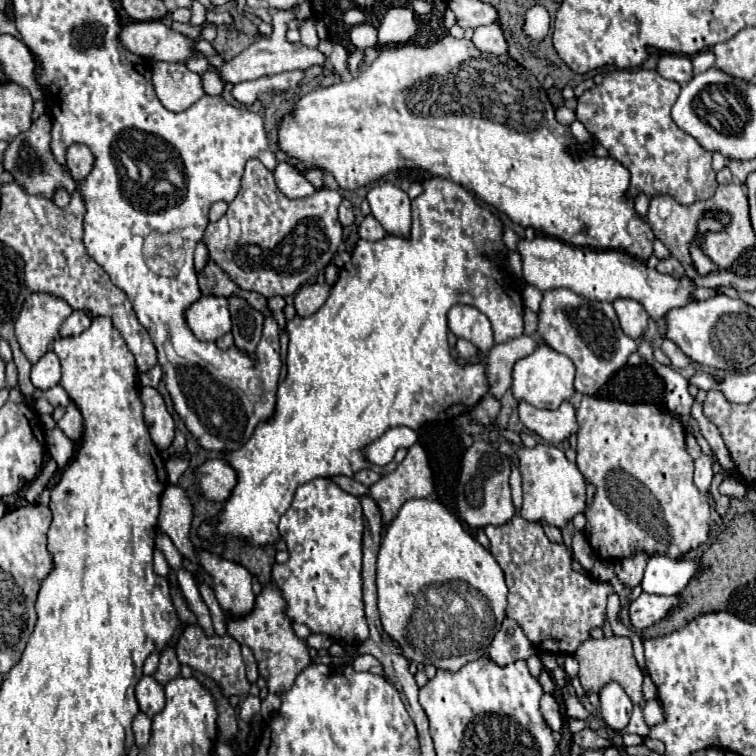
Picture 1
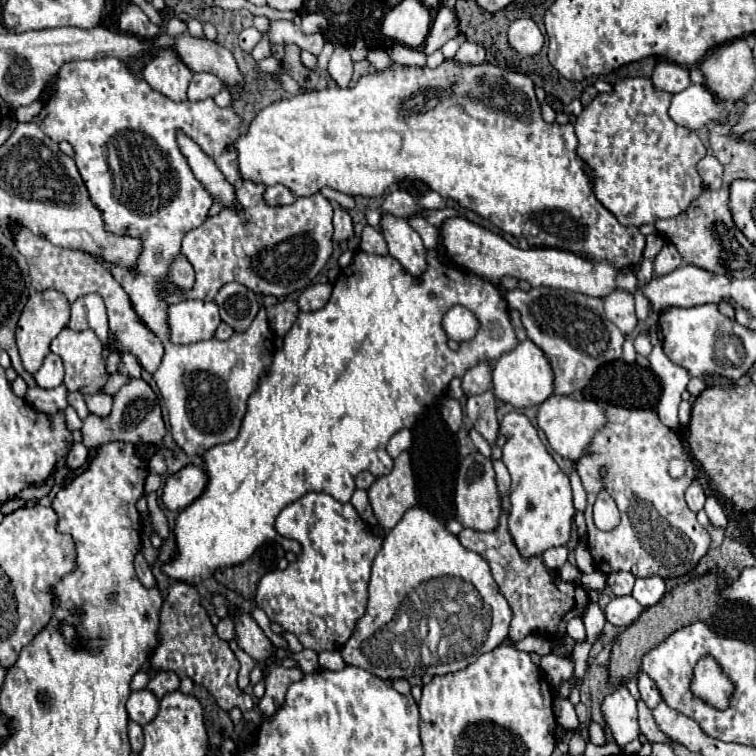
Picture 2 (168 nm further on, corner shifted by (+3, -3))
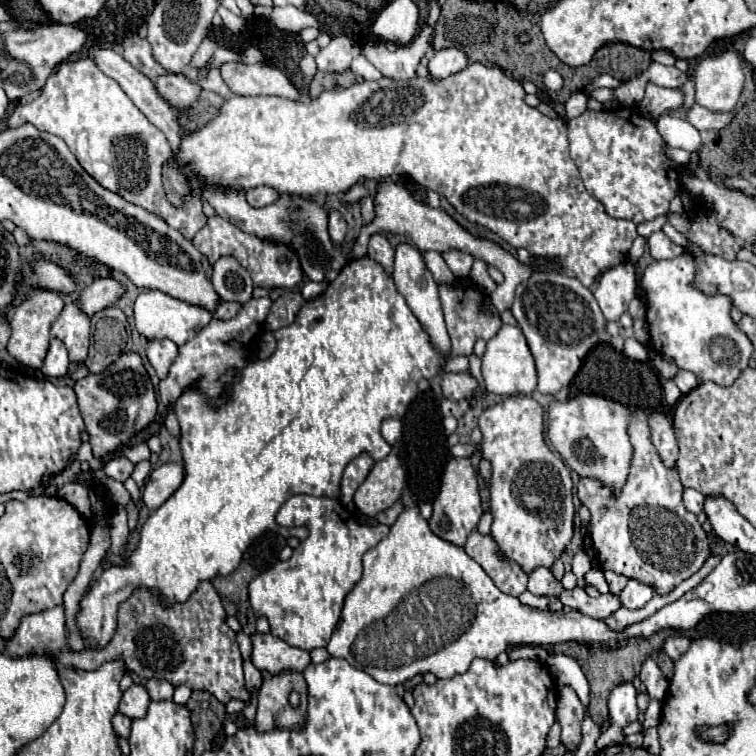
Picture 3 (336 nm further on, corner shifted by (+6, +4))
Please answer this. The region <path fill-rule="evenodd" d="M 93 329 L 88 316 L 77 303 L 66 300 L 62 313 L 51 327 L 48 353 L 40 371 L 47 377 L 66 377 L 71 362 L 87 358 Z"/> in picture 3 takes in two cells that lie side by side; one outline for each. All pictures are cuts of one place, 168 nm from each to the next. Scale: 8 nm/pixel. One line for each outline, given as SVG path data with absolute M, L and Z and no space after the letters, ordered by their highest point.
M66 300L62 313L51 327L51 337L62 340L71 362L87 358L92 332L91 316L82 312L78 304L71 300Z
M51 337L48 353L46 353L40 371L46 377L62 378L69 373L69 364L71 364L71 360L66 345L63 344L62 340Z

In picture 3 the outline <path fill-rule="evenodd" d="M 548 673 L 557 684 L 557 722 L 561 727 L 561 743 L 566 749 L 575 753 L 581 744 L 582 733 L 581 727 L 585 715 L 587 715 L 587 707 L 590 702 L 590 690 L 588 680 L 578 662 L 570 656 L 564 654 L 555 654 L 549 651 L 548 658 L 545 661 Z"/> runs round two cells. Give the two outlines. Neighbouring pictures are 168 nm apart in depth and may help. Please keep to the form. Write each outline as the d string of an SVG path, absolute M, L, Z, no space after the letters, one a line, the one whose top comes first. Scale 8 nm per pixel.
M549 651L545 665L558 688L561 686L571 686L576 691L584 707L588 707L590 702L588 680L574 658Z
M561 686L557 689L557 722L561 727L561 743L566 749L575 753L581 744L581 727L587 707L571 686Z

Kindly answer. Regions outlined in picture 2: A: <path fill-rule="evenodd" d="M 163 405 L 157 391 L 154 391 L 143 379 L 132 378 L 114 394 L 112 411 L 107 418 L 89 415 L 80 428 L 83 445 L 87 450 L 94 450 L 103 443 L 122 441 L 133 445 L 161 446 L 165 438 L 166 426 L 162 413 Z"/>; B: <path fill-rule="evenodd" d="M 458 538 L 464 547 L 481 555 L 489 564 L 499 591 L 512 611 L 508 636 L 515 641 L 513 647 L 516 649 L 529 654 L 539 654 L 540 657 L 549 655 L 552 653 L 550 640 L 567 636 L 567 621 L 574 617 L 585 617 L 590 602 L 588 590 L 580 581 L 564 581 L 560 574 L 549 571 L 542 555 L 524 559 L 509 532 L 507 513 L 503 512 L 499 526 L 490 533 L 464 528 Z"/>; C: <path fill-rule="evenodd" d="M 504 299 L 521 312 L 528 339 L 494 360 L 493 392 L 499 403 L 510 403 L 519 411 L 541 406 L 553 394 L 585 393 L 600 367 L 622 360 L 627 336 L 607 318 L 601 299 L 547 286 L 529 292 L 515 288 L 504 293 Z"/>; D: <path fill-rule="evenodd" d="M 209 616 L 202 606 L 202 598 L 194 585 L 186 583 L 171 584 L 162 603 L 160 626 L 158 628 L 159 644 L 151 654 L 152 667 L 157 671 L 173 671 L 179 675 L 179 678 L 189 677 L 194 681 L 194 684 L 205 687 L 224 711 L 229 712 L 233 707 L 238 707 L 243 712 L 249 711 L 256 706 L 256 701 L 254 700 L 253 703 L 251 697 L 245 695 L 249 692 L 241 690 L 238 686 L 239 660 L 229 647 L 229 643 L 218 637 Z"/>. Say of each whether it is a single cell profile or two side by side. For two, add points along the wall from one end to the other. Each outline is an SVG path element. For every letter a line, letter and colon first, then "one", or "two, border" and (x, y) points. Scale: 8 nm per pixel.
A: one
B: two, border (549, 640), (540, 633), (534, 633), (528, 634), (515, 642)
C: two, border (528, 337), (550, 363), (554, 374), (554, 393)
D: one

